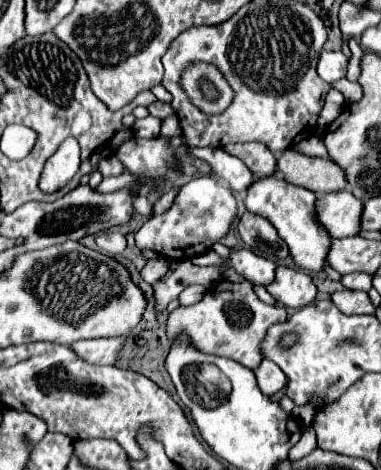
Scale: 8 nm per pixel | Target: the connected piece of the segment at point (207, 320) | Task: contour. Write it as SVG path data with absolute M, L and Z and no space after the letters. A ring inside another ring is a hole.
M221 281L211 291L203 295L203 299L191 307L179 307L169 313L167 319L167 337L175 339L185 333L195 349L201 353L213 353L219 357L233 359L247 369L257 369L261 363L259 341L265 331L273 323L285 321L285 307L265 305L253 291L249 283L229 283Z

